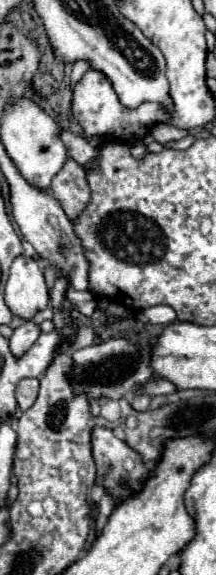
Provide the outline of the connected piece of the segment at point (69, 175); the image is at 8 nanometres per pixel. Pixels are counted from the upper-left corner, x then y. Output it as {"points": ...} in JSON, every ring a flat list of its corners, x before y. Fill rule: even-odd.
{"points":[[67,159,63,169,55,175,51,191,55,193,57,201,61,203,65,215,75,223,79,215,91,201,89,183,85,177,85,169,77,165,73,159]]}

